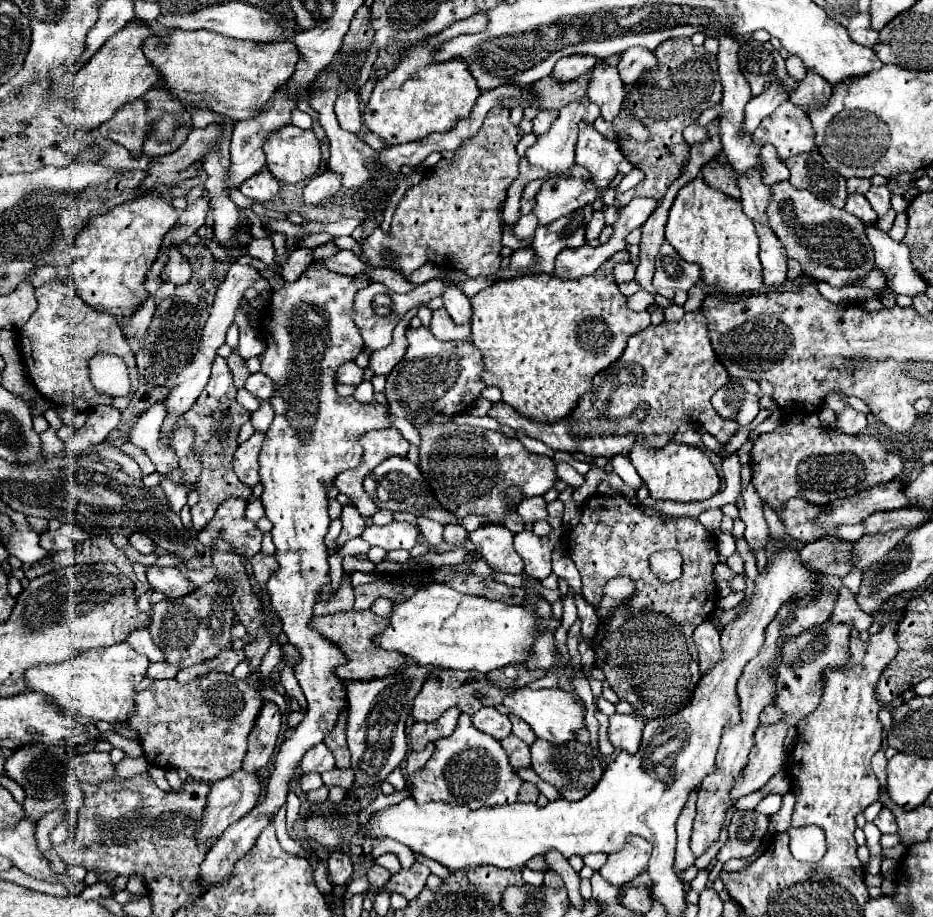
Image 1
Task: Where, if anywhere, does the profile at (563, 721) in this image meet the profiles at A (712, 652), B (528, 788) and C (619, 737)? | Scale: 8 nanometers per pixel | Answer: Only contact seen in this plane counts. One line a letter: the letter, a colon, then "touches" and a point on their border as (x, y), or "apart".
A: apart
B: apart
C: apart

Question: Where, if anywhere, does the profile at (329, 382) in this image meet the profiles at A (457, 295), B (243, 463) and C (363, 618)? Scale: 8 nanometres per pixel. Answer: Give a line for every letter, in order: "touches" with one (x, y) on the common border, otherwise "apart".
A: apart
B: touches (258, 460)
C: touches (333, 643)

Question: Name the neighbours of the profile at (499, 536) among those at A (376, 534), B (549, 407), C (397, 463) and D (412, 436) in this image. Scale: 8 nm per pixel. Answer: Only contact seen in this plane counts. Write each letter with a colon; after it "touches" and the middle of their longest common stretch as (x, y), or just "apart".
A: apart
B: apart
C: touches (479, 527)
D: apart

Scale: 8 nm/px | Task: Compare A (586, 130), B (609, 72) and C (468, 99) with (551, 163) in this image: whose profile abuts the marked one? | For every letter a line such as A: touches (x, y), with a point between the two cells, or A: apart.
A: touches (577, 136)
B: touches (594, 103)
C: apart

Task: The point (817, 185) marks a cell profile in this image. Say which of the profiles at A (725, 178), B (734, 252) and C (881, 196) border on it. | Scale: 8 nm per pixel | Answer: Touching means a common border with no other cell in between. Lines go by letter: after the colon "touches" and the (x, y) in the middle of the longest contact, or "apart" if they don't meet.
A: apart
B: apart
C: apart

